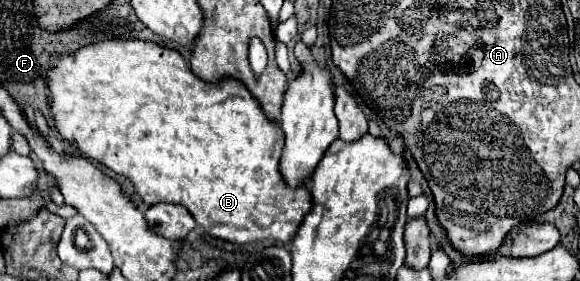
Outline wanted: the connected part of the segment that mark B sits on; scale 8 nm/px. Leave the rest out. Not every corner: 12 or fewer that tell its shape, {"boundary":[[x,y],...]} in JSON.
{"boundary":[[107,40],[47,76],[59,134],[209,236],[313,208],[237,78]]}

